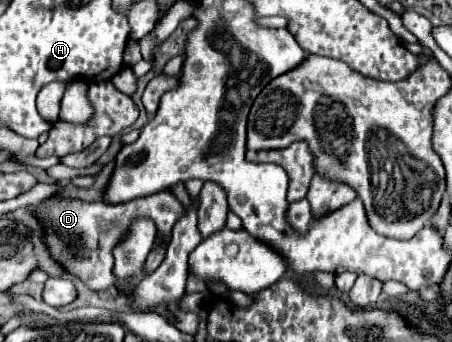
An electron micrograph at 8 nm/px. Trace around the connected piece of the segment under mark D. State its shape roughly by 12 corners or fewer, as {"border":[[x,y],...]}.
{"border":[[171,190],[127,204],[49,196],[43,242],[89,290],[115,284],[113,248],[137,218],[169,242],[187,208]]}

